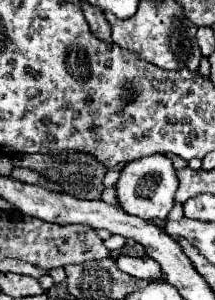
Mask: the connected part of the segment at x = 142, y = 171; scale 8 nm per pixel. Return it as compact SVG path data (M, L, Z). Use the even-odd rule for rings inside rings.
M148 155L142 159L136 159L128 163L122 169L122 175L116 183L118 201L122 209L130 215L142 217L142 219L166 219L166 215L174 207L174 193L178 189L178 177L172 161L166 155Z

